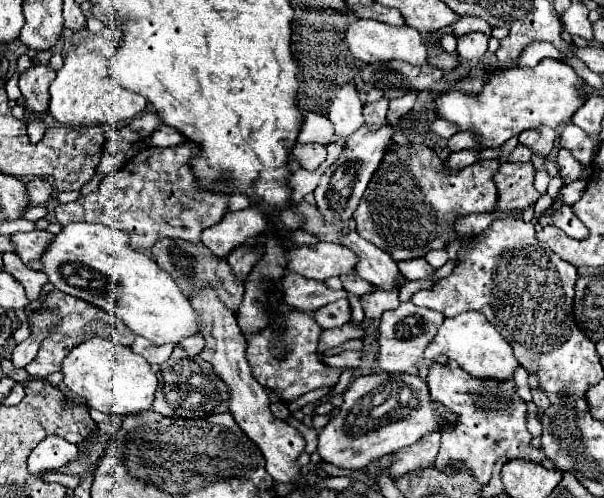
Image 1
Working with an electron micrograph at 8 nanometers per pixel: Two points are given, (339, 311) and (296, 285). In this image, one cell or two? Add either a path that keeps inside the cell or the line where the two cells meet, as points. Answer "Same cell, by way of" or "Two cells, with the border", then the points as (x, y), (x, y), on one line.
Two cells, with the border (313, 313), (316, 312), (316, 310), (323, 308), (324, 306), (330, 305), (331, 303), (337, 302), (338, 300), (347, 298)

